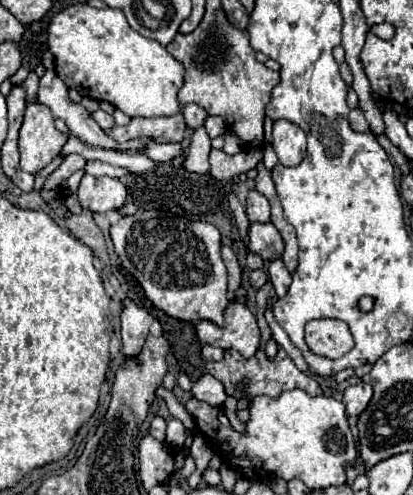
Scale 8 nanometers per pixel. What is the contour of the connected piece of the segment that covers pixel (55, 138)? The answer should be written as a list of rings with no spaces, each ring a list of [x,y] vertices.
[[[29,103],[25,109],[23,127],[19,131],[21,169],[37,173],[61,153],[67,139],[67,133],[55,129],[51,111],[45,105]]]

